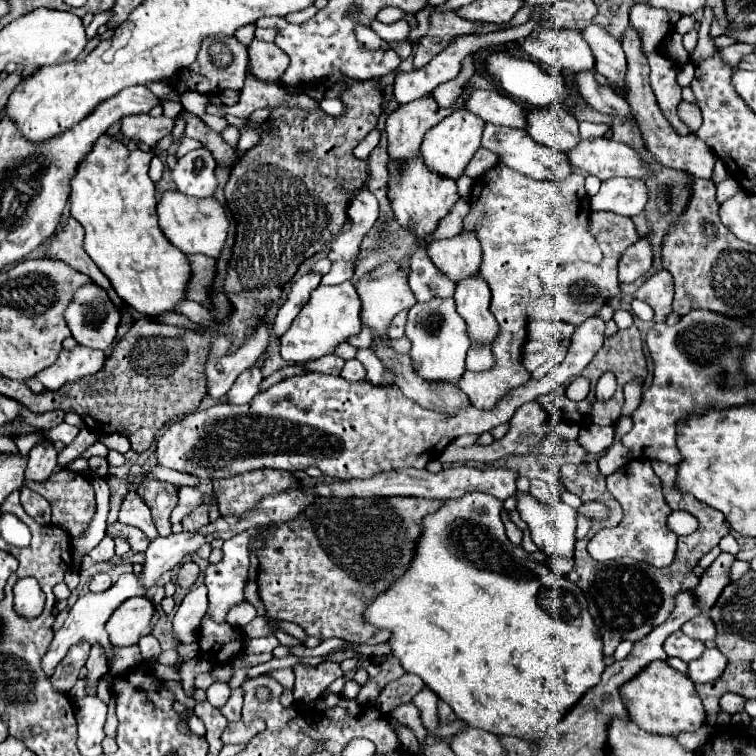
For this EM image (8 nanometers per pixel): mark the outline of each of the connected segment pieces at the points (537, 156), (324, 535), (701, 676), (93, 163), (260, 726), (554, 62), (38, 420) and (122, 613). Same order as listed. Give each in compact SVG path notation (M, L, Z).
M486 124L484 136L482 136L482 146L486 150L492 150L502 164L510 166L512 170L532 176L536 180L554 180L554 178L566 178L566 174L572 172L570 162L566 162L566 156L550 146L542 146L530 138L530 134L522 128L510 128L510 126L496 126L496 124Z
M314 498L310 508L300 512L288 522L272 522L262 530L256 540L262 540L258 556L258 590L266 606L266 614L274 620L296 622L308 636L342 638L350 644L380 644L390 634L374 630L362 622L364 604L384 590L392 580L402 574L412 558L414 542L420 536L420 522L426 514L438 510L440 500L424 498Z
M712 648L712 650L706 650L702 658L688 664L688 676L692 678L694 684L714 682L716 678L722 676L724 668L726 668L726 656L722 656L718 648Z
M102 134L88 156L78 164L76 174L70 178L70 210L86 230L86 254L110 278L116 294L134 310L148 316L158 316L166 310L174 310L174 306L184 298L186 274L190 274L190 266L186 266L186 254L166 240L158 224L156 188L148 176L148 164L153 156L153 152L139 149L131 152L116 138Z
M254 720L250 722L250 726L246 726L244 722L234 722L234 724L228 724L226 730L222 732L220 740L224 744L244 744L248 742L254 734L262 732L266 728L266 724L262 720Z
M534 30L530 36L520 40L520 46L534 62L552 68L568 72L592 70L590 48L578 30Z
M22 406L22 412L18 416L18 420L22 420L22 422L26 420L34 428L42 428L42 430L50 430L50 428L58 426L62 422L62 418L64 418L64 412L62 410L52 410L52 412L46 412L46 414L40 416L40 414L30 412L26 406Z
M144 596L122 602L122 606L114 610L114 614L108 618L104 626L108 630L112 646L116 648L132 646L132 644L138 644L138 640L144 634L150 634L152 612L154 612L154 604Z

